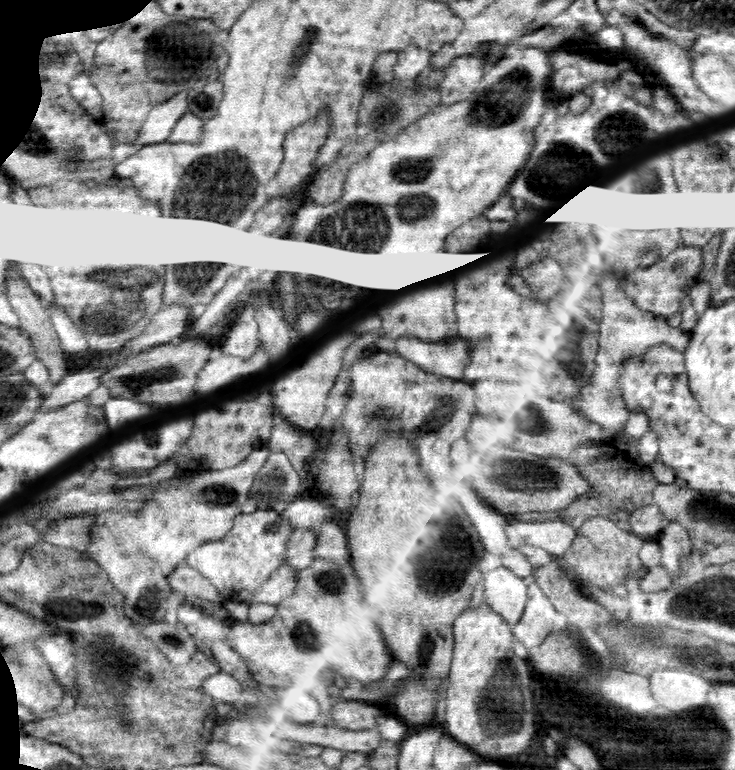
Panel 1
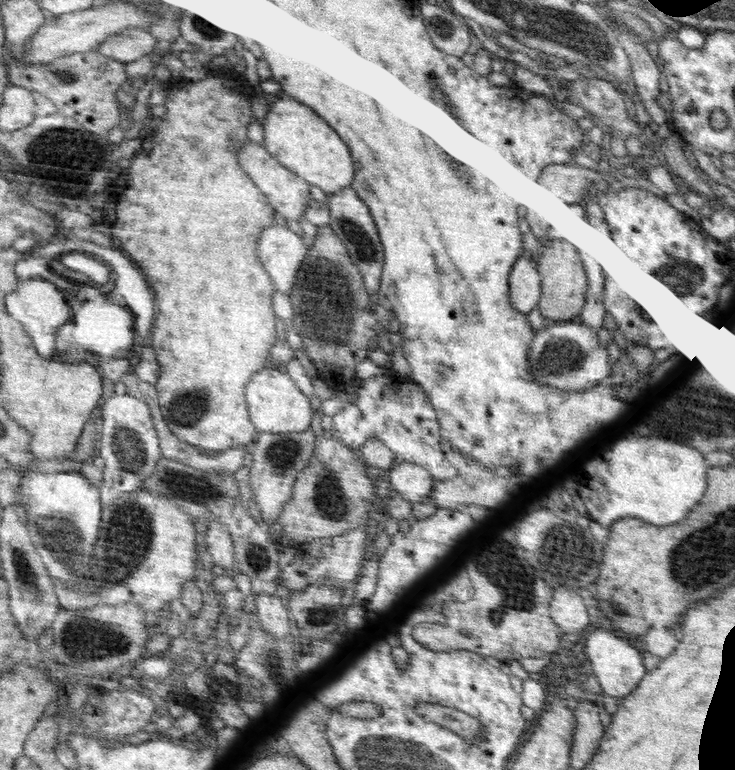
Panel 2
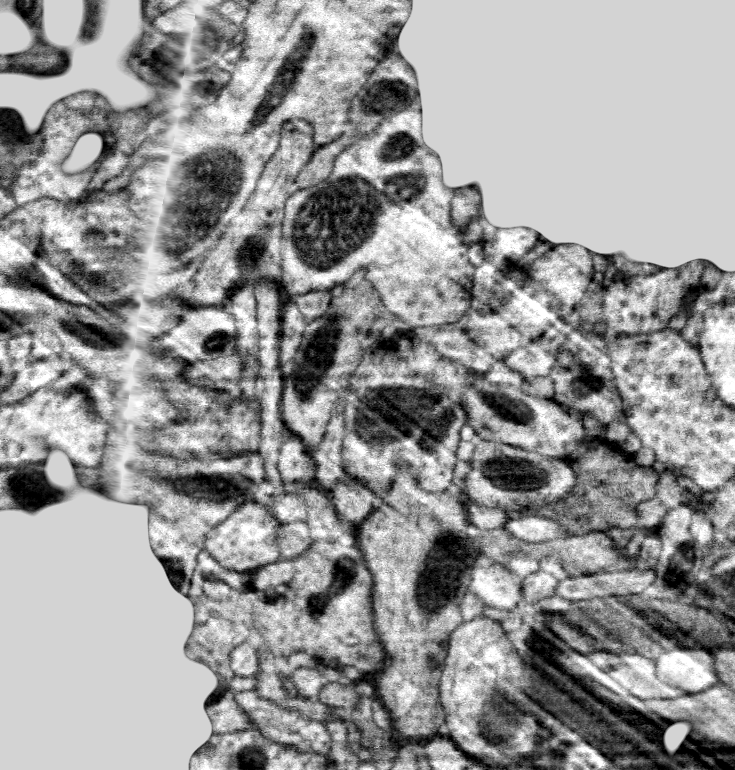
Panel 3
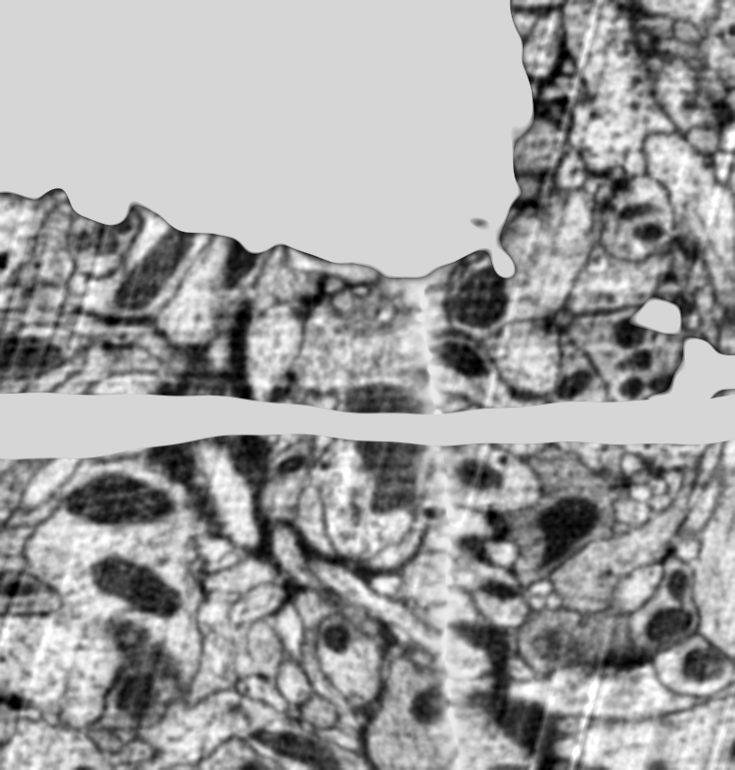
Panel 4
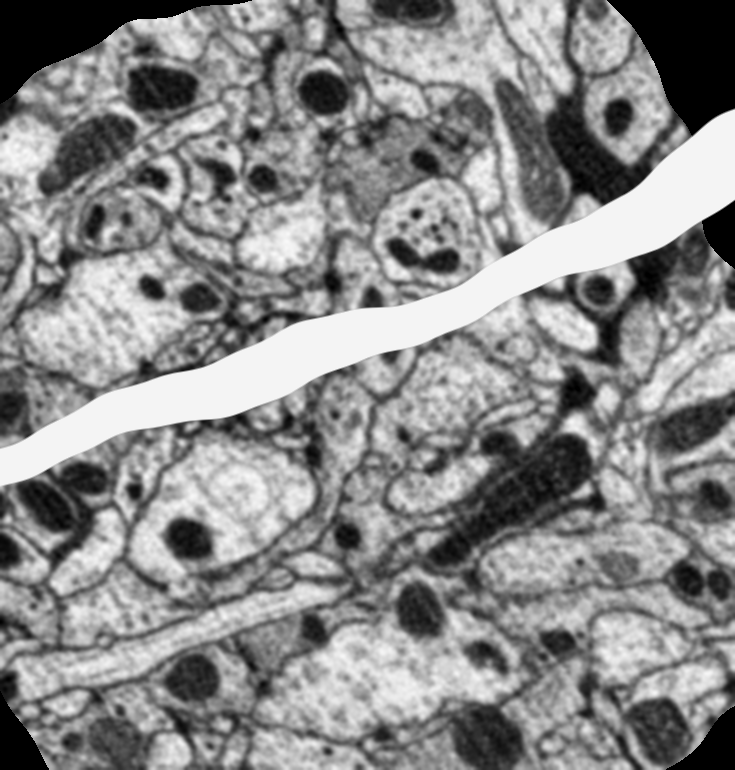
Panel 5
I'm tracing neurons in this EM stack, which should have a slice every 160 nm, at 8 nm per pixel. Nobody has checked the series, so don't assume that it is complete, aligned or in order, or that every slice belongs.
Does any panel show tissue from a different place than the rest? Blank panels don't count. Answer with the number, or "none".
2

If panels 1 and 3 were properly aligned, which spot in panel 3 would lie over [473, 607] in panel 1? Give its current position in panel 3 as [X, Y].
[475, 604]

